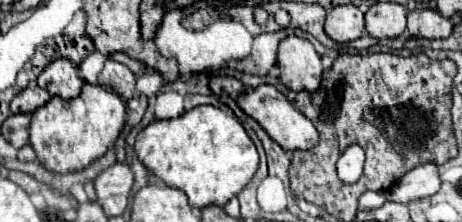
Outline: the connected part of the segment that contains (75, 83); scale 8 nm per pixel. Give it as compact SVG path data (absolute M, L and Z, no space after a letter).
M53 59L37 77L37 85L47 89L51 95L59 95L63 99L73 99L81 93L83 79L79 77L77 67L67 59Z

